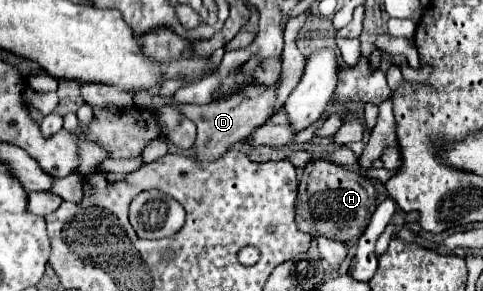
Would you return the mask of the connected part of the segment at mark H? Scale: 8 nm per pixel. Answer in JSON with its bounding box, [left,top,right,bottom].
[296,159,376,243]

